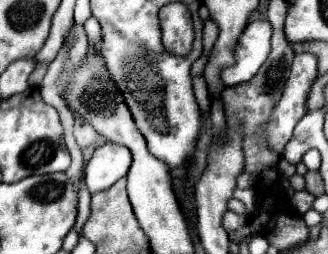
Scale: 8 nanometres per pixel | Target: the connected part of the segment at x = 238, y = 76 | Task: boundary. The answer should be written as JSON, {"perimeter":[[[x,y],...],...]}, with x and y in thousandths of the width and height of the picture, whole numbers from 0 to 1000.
{"perimeter":[[[774,79],[762,87],[756,118],[726,157],[720,181],[720,252],[677,283],[677,315],[689,339],[720,339],[762,315],[787,268],[811,244],[823,205],[823,142],[829,94],[817,79]]]}

